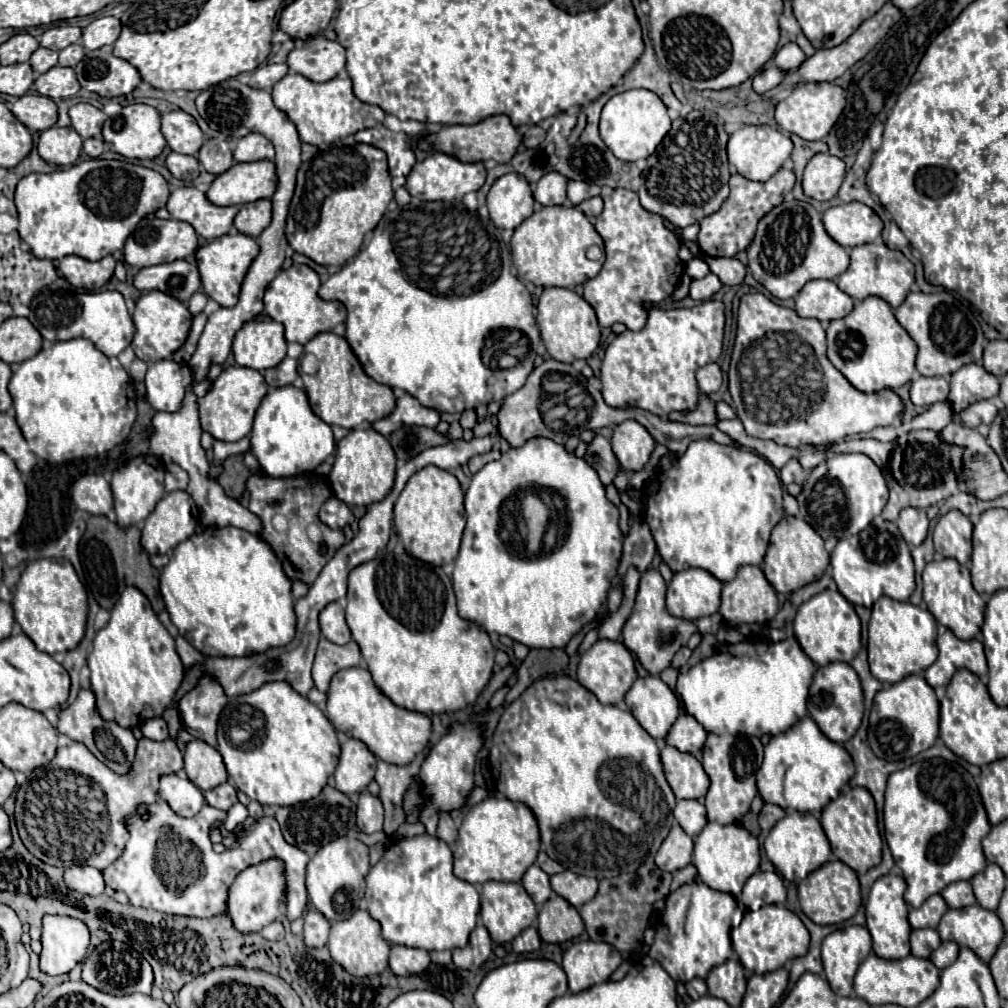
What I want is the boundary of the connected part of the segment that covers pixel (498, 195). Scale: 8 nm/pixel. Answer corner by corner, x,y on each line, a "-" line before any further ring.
519,173
499,177
489,189
487,207
489,217
499,229
519,227
535,211
535,199
527,179

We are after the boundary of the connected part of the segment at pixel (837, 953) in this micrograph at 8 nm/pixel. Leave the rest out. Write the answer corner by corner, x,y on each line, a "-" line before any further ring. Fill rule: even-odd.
849,925
825,937
821,959
827,981
837,995
851,995
853,977
859,963
871,953
871,935
867,927

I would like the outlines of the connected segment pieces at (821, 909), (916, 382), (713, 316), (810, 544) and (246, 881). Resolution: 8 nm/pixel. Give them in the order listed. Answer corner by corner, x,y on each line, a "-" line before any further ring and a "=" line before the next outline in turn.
831,859
829,863
821,865
817,871
809,873
801,885
799,885
799,901
801,909
809,919
813,919
819,925
835,925
841,921
851,919
859,905
861,905
861,889
859,889
859,879
857,873
841,863
839,859
=
917,377
911,381
911,403
929,407
937,401
945,401
949,395
949,381
945,377
=
703,301
701,305
689,309
657,309
651,307
647,311
647,325
641,331
623,331
617,335
605,349
603,365
601,365
601,383
603,383
603,399
611,407
641,407
651,411
653,415
665,417
671,411
683,411
697,405
697,379
695,371
707,363
713,363
721,355
723,345
723,327
725,313
723,301
=
783,517
775,529
771,531
771,543
765,555
763,573
773,585
777,593
793,593
799,587
819,579
823,571
827,571
829,565
829,553
823,547
823,539
809,527
805,521
797,517
=
265,859
257,865
243,869
229,889
227,913
239,931
261,931
265,925
283,917
287,907
285,901
285,865
281,859

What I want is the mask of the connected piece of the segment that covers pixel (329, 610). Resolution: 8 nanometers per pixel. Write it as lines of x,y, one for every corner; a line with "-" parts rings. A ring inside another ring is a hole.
329,603
321,613
319,613
319,625
321,633
325,639
337,645
345,645
351,641
351,631
345,621
345,611
341,603

